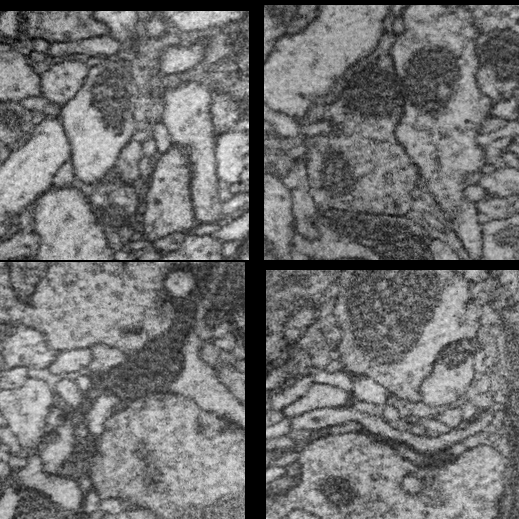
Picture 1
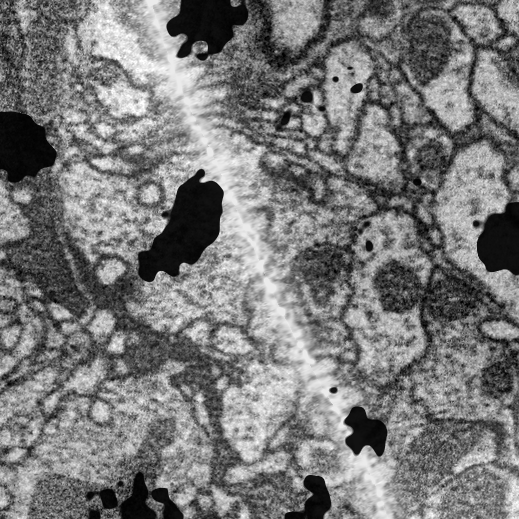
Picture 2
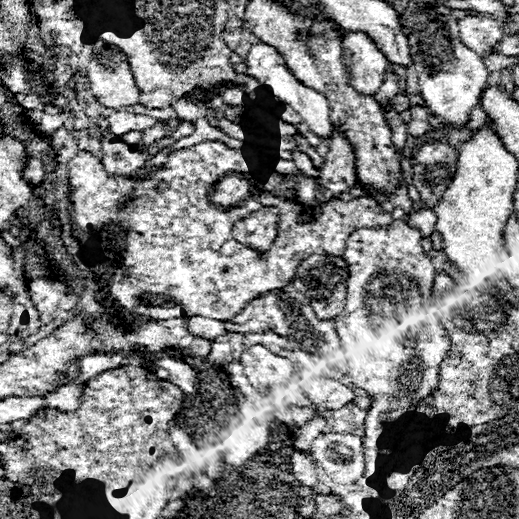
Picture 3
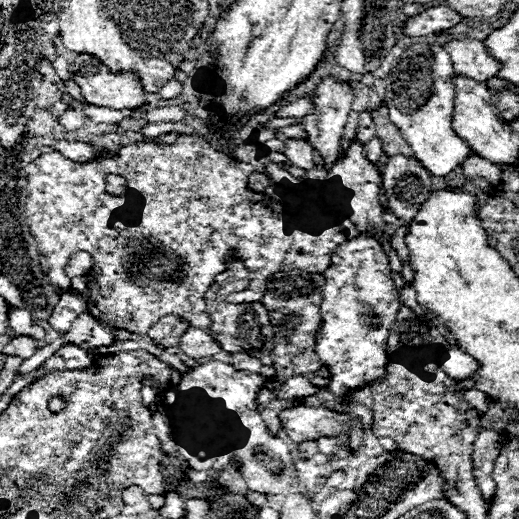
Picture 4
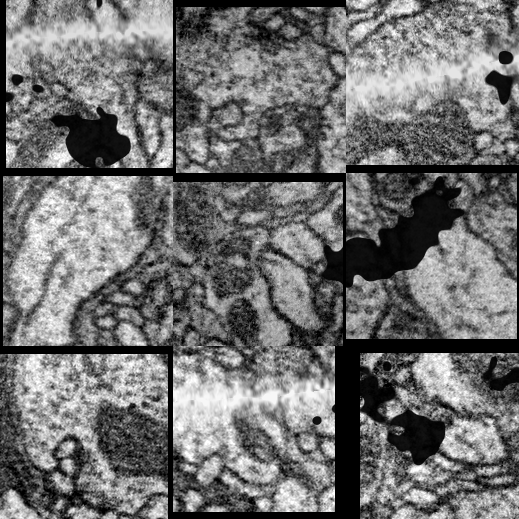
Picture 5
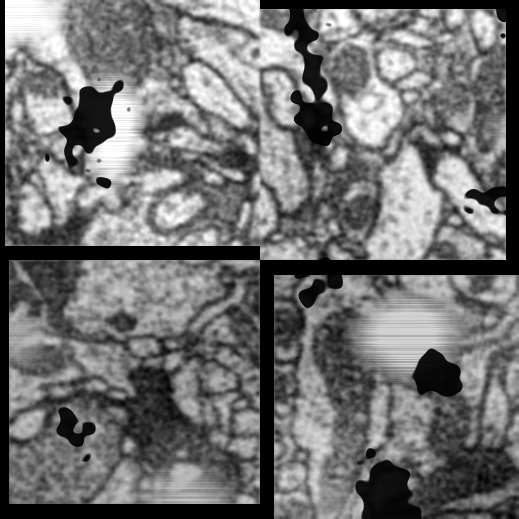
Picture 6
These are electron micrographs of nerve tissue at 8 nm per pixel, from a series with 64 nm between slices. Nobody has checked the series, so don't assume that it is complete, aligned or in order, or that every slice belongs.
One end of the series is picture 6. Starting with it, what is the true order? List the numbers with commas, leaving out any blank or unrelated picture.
6, 3, 1, 2, 4, 5

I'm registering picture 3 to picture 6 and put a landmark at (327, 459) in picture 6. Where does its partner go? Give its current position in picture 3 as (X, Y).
(383, 403)

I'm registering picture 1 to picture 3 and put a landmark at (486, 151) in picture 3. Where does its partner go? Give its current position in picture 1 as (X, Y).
(64, 194)

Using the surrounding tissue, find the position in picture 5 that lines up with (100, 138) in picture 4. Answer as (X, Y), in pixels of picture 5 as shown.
(452, 491)

